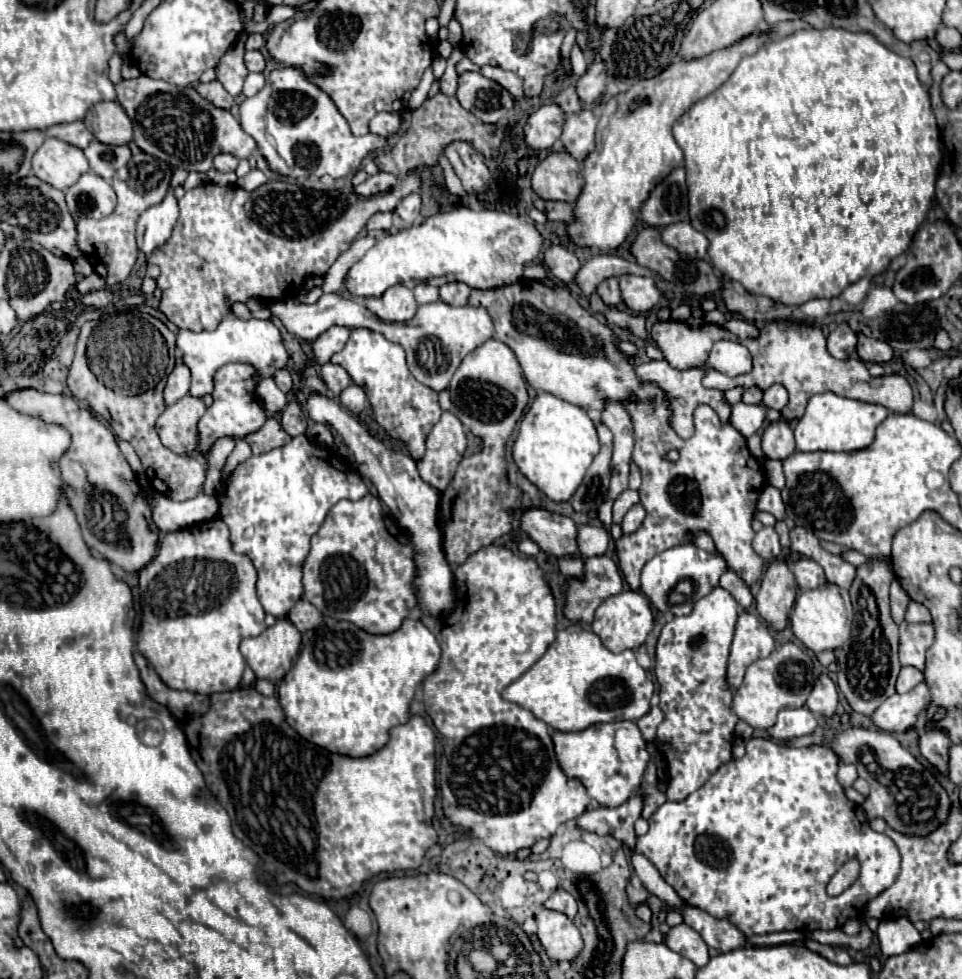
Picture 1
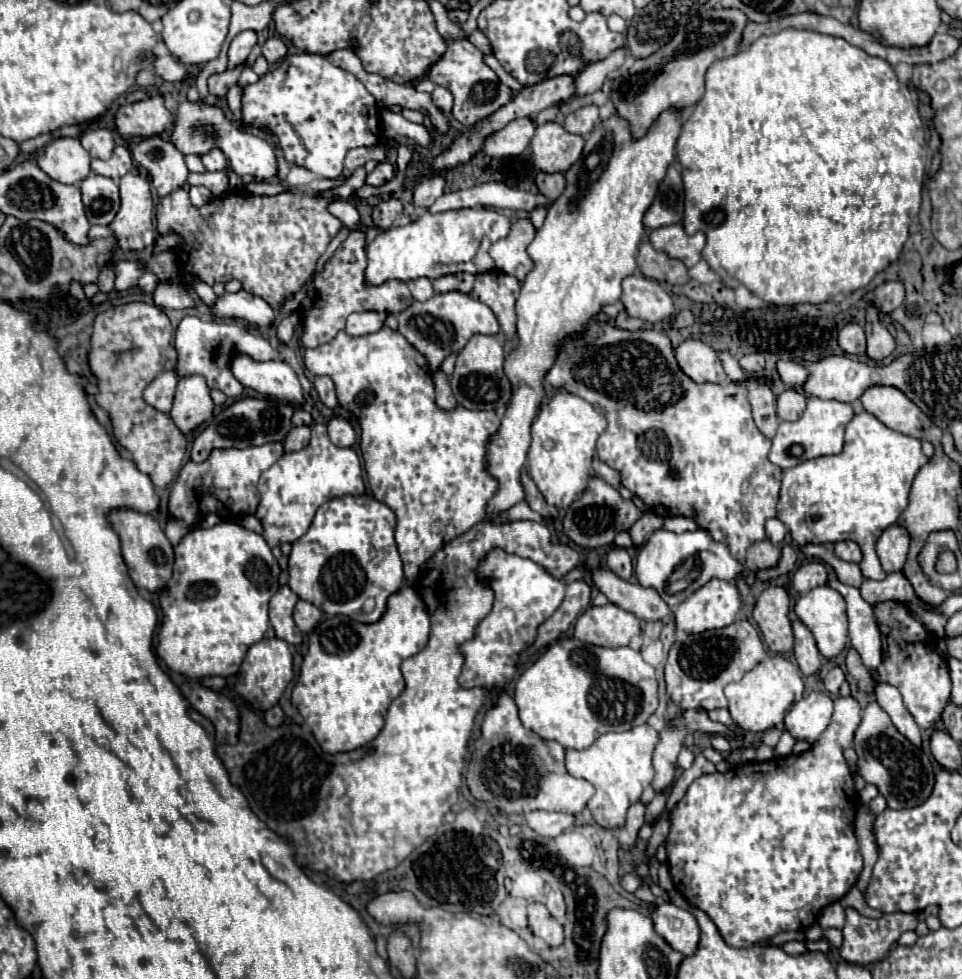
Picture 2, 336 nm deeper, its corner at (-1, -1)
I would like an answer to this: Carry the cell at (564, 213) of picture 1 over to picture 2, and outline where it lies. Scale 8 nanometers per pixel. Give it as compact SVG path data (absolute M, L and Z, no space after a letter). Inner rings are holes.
M537 172L535 184L539 188L539 192L547 198L547 200L557 200L561 196L561 192L565 190L565 176L563 174L545 174L545 172Z

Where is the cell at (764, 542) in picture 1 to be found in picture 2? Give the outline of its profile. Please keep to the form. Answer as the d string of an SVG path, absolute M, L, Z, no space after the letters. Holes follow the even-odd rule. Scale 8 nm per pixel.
M761 540L761 542L755 542L753 546L749 546L745 564L749 566L751 572L757 572L761 568L777 566L779 558L781 558L779 546L775 546L771 540Z

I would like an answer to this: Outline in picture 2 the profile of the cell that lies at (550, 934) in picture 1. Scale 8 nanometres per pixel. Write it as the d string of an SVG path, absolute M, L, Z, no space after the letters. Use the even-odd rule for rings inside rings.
M529 904L529 928L535 936L543 938L549 946L557 948L565 940L563 926L559 920L555 920L549 910L543 904Z

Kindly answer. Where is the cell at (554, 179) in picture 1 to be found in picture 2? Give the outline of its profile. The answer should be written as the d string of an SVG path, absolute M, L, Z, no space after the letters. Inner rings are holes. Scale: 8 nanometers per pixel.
M555 122L537 126L537 132L531 140L533 164L547 174L567 172L569 166L573 166L573 162L577 162L581 156L581 150L583 138L569 134L561 124Z

